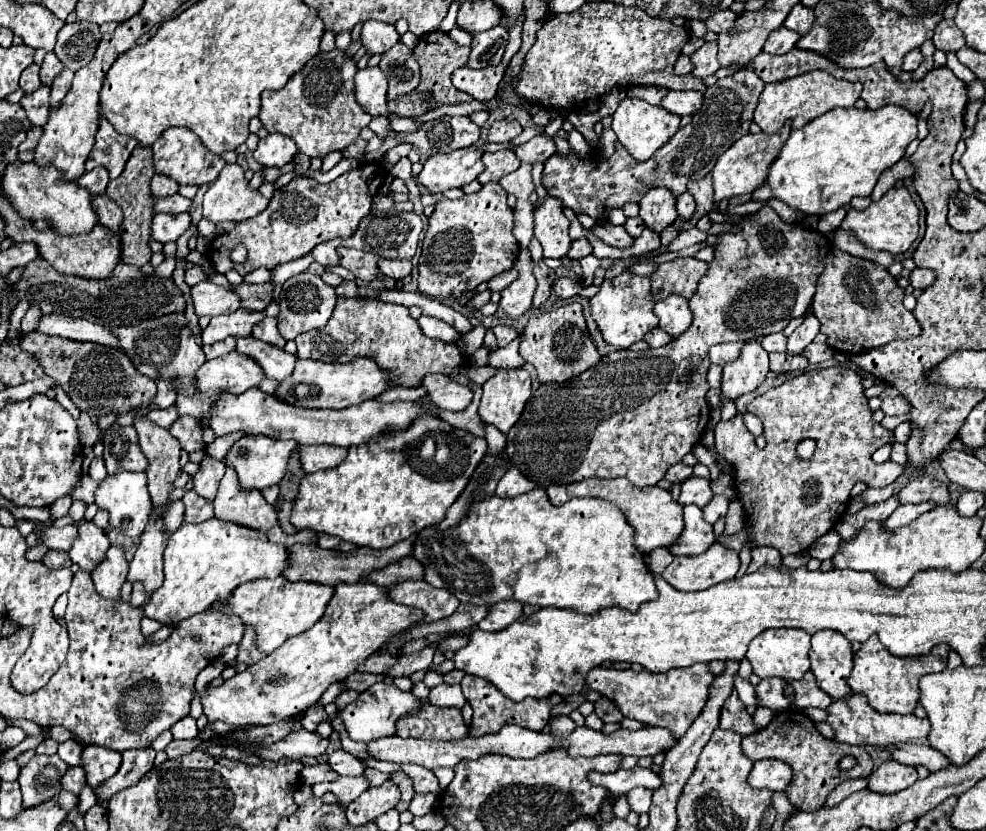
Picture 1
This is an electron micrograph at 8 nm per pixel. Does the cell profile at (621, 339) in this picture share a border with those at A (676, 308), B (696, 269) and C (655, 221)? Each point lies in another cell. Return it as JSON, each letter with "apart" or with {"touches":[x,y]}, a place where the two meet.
{"A":{"touches":[655,314]},"B":{"touches":[650,289]},"C":"apart"}

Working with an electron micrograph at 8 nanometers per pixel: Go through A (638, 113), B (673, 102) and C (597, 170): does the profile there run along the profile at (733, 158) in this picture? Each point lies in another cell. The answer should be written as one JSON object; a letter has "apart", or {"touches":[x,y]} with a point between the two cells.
{"A":"apart","B":"apart","C":{"touches":[725,150]}}

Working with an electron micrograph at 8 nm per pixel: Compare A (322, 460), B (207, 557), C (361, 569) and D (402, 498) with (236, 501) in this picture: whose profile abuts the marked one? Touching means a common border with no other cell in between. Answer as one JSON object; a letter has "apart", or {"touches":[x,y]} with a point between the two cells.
{"A":"apart","B":{"touches":[254,529]},"C":{"touches":[302,542]},"D":{"touches":[310,530]}}

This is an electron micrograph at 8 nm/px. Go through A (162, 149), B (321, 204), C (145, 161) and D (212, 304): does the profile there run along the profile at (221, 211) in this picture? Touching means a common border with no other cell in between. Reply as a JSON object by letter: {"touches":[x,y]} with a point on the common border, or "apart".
{"A":{"touches":[218,174]},"B":{"touches":[255,215]},"C":"apart","D":"apart"}

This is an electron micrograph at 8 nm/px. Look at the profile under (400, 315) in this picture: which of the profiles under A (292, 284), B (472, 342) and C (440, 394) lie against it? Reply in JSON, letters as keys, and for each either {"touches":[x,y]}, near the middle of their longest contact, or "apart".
{"A":{"touches":[320,326]},"B":{"touches":[460,350]},"C":{"touches":[432,373]}}

